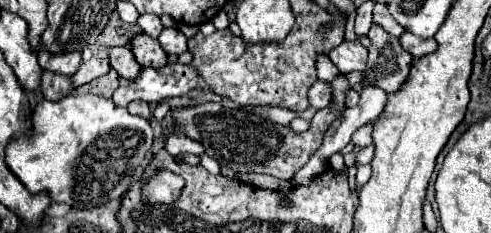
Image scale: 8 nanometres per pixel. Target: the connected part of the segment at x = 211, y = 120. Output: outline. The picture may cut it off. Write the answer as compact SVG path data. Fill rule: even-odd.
M338 75L332 81L333 102L314 115L310 129L304 133L296 133L290 127L272 121L262 121L258 115L246 113L242 109L224 109L220 103L180 107L172 111L172 117L182 127L182 131L190 139L200 141L206 149L206 155L214 157L220 165L226 165L236 173L266 173L280 179L292 179L294 173L298 173L298 169L302 169L302 165L310 159L314 149L322 147L322 137L326 129L332 125L332 121L336 121L338 115L346 111L344 101L348 89L352 89L348 77Z

